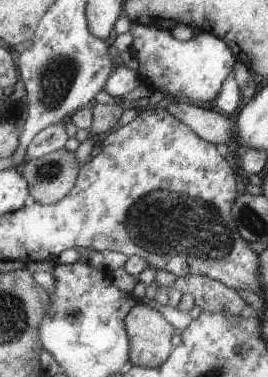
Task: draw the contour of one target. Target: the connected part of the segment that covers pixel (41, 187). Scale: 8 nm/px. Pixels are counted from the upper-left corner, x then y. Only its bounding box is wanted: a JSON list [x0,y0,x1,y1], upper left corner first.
[20,148,81,205]

